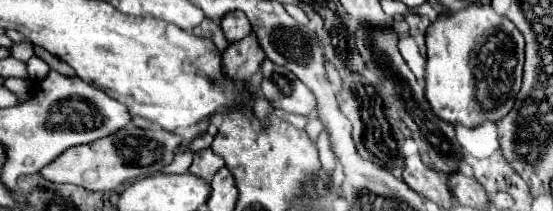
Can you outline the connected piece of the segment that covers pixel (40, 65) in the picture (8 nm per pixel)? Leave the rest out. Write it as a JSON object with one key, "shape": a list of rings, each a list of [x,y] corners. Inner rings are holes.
{"shape":[[[32,56],[32,58],[28,60],[28,74],[30,74],[30,80],[34,80],[34,82],[42,80],[42,78],[48,74],[48,70],[50,70],[50,66],[48,66],[44,60],[40,60],[38,56]]]}

